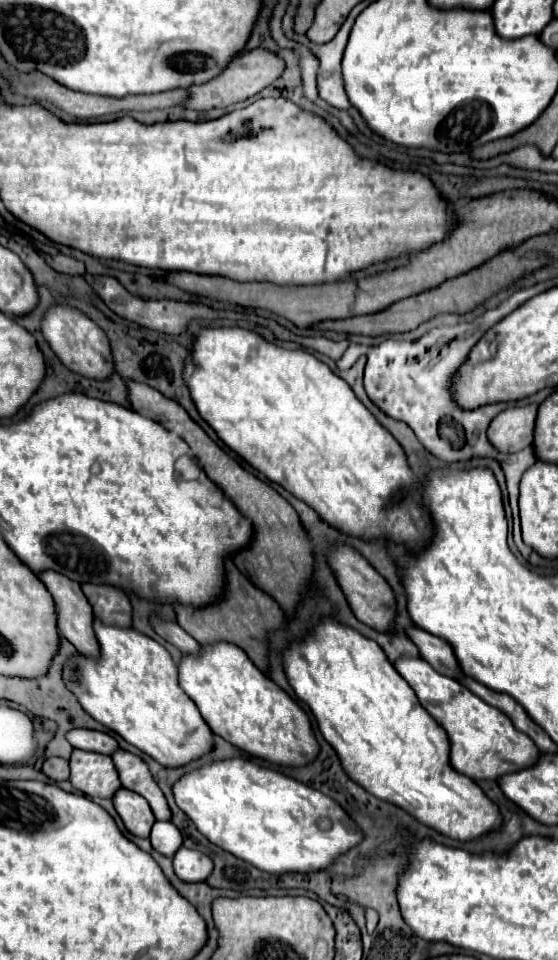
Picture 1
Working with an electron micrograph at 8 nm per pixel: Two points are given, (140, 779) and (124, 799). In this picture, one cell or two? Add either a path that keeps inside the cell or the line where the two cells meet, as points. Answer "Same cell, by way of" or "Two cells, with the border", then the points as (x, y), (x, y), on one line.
Two cells, with the border (122, 787), (143, 796), (149, 803), (156, 821)

